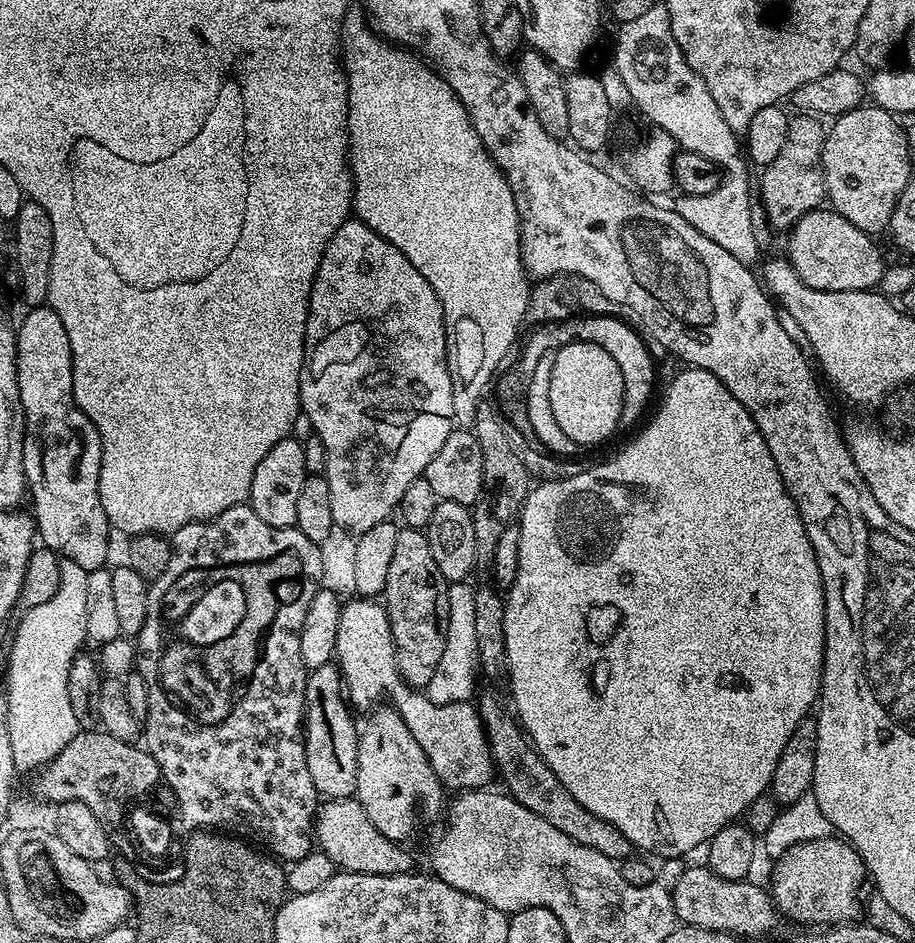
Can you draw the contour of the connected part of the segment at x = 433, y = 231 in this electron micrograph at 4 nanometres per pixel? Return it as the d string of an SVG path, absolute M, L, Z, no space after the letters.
M349 11L344 18L342 67L348 77L348 163L352 169L352 207L355 219L370 226L370 230L374 230L382 238L386 238L386 242L398 246L398 250L402 250L402 254L406 254L406 258L410 258L410 266L414 266L414 270L418 270L418 274L422 274L422 278L426 278L426 282L430 282L430 290L434 290L434 294L438 294L438 302L442 302L442 314L446 322L448 369L452 375L454 414L459 423L464 423L461 425L471 425L472 418L476 414L476 405L483 397L480 395L483 394L484 387L487 384L489 387L490 381L497 375L501 365L505 363L504 355L511 350L512 343L515 342L516 335L520 332L520 323L523 325L528 315L530 277L525 272L524 262L520 258L520 215L518 206L514 202L514 194L510 190L506 178L500 173L500 167L492 161L492 157L484 149L483 142L478 138L478 134L470 122L468 111L460 105L460 99L454 94L454 90L450 90L450 86L445 82L443 76L436 75L427 63L421 62L411 51L377 35L366 23L363 11Z

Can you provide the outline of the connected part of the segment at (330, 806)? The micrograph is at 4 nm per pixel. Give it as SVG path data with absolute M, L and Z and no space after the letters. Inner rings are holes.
M355 798L346 800L325 799L319 805L316 813L314 840L319 851L324 852L337 869L358 874L378 874L379 876L396 876L399 872L413 871L412 856L407 852L403 843L386 838L366 818L366 810Z

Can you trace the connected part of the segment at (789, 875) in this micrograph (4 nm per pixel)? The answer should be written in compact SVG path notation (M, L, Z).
M835 835L800 841L775 857L772 868L772 903L800 926L827 926L856 922L862 916L860 891L866 884L866 869L856 849Z

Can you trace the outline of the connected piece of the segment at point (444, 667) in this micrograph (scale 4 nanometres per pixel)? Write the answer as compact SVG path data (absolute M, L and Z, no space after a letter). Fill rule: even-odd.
M465 581L453 582L448 588L449 613L446 626L446 647L442 650L441 661L438 662L433 677L424 689L425 695L436 705L448 705L460 701L467 703L475 697L474 686L479 667L477 634L475 633L476 591L475 587L469 584Z

